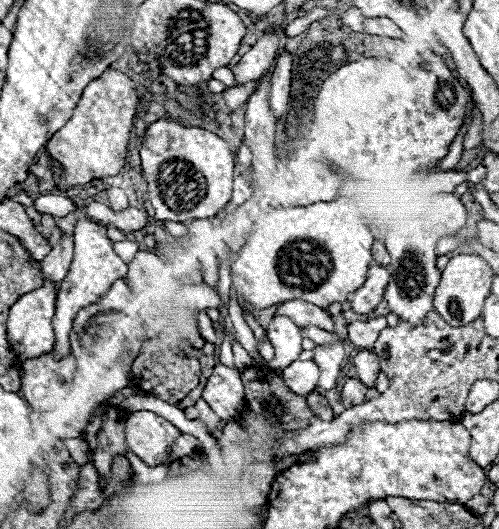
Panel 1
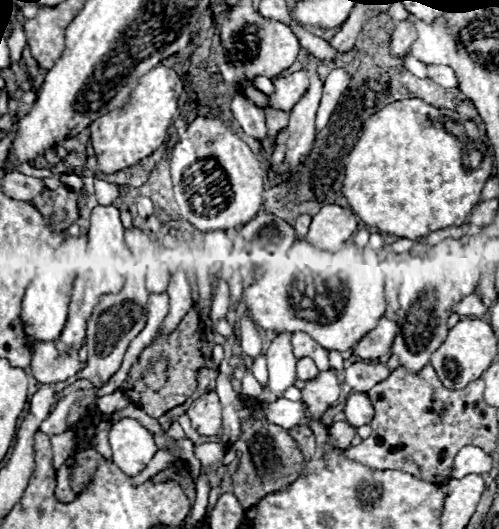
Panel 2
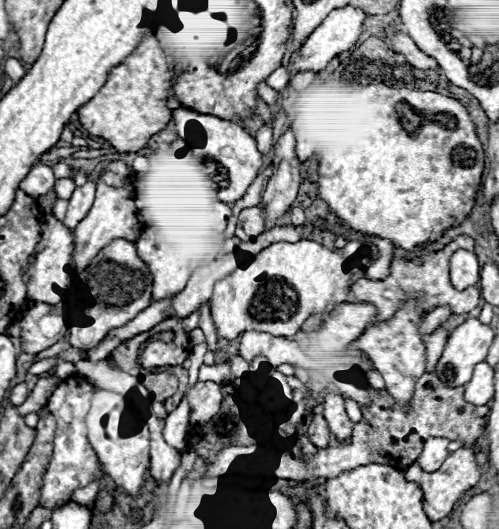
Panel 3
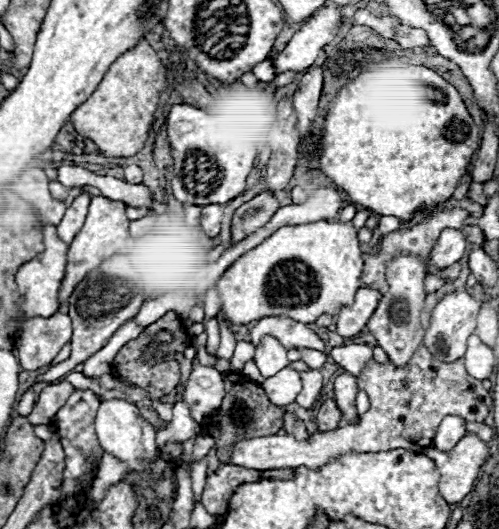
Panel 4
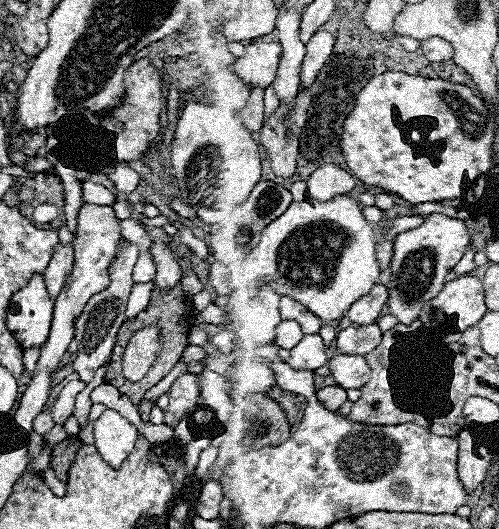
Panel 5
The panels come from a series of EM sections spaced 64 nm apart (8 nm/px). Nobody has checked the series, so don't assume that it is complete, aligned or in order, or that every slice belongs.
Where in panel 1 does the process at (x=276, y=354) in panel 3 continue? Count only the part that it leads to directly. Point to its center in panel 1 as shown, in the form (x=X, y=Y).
(x=304, y=315)

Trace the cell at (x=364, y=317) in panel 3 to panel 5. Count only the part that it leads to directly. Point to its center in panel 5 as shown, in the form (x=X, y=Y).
(x=366, y=311)

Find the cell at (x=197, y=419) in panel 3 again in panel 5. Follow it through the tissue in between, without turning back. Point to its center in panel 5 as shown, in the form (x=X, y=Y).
(x=184, y=395)

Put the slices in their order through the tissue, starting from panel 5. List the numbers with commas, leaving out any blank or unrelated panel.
5, 2, 1, 4, 3

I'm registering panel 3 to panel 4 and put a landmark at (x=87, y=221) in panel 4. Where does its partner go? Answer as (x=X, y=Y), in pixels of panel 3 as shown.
(x=90, y=214)

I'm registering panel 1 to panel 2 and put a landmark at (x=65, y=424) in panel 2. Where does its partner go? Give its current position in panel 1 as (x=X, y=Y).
(x=78, y=426)

